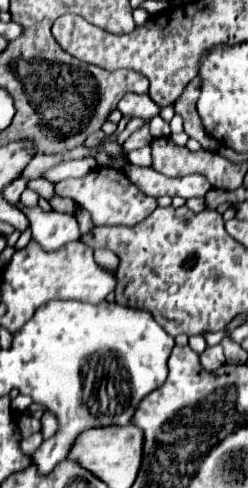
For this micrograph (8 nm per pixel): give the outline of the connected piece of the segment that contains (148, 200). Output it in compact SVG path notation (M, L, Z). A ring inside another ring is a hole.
M99 166L91 174L77 180L61 180L55 184L55 190L59 196L73 198L81 208L89 210L95 226L135 226L157 208L155 198L145 196L135 184L129 182L129 178L121 170L107 166Z

